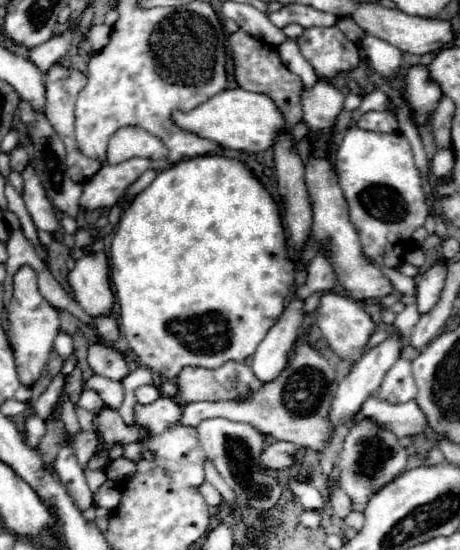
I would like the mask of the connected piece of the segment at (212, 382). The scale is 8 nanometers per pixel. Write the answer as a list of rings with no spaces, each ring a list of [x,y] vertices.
[[[226,362],[216,370],[188,366],[178,374],[176,384],[184,402],[234,400],[262,386],[244,362]]]

